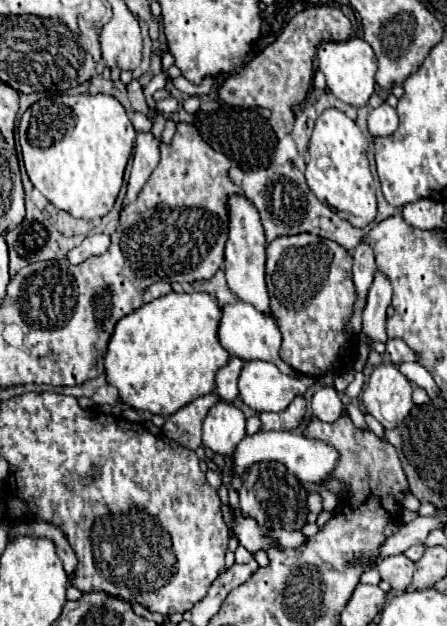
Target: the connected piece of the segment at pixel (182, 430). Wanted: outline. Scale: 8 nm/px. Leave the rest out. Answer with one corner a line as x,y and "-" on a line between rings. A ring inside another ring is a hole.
212,392
180,408
176,414
166,418
166,424
162,426
164,436
182,444
188,450
196,450
196,436
200,436
202,432
202,420
206,418
206,412
218,402
224,400
216,392

